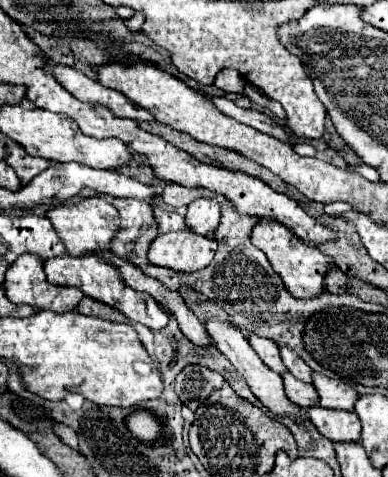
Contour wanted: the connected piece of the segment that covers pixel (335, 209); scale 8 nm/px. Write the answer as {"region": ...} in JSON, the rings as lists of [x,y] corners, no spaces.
{"region":[[[335,201],[335,203],[325,205],[325,213],[333,215],[333,217],[343,217],[347,211],[353,211],[353,205],[343,203],[343,201]]]}

